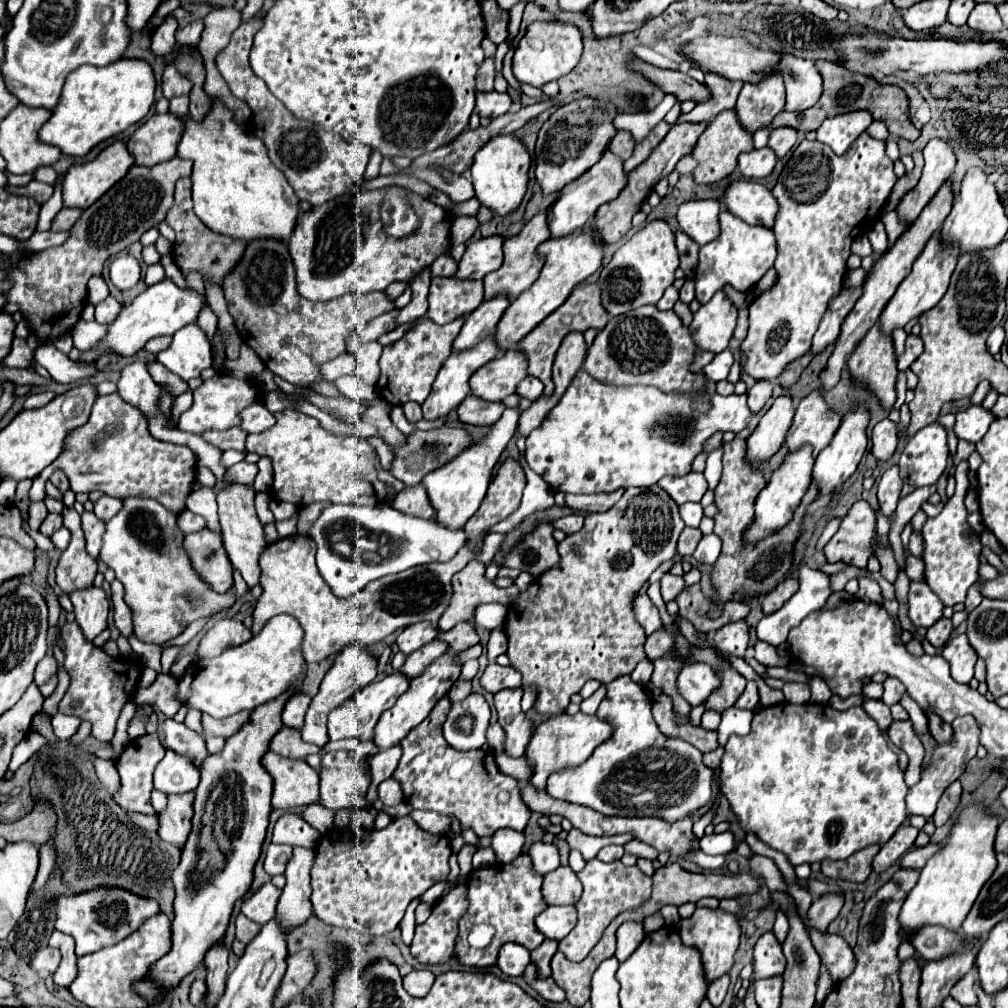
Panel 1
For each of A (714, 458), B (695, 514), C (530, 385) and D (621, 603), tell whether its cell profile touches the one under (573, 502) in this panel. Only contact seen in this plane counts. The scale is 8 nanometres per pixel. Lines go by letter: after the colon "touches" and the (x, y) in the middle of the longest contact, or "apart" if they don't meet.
A: apart
B: apart
C: apart
D: touches (608, 509)

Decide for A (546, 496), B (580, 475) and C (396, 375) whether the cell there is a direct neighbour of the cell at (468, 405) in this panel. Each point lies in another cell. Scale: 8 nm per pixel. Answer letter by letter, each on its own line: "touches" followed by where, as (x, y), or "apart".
A: apart
B: apart
C: apart

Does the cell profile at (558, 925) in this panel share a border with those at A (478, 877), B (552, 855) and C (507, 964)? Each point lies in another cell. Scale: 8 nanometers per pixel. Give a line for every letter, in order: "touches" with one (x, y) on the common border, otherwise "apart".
A: touches (536, 927)
B: apart
C: apart

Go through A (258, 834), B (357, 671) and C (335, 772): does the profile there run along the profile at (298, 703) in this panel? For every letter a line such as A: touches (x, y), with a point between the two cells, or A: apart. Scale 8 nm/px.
A: touches (284, 707)
B: touches (306, 713)
C: apart

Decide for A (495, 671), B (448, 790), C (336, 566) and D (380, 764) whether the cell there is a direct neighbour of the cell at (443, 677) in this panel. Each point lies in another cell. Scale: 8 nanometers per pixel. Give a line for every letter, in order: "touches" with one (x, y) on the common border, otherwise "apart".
A: apart
B: touches (424, 719)
C: apart
D: touches (389, 748)

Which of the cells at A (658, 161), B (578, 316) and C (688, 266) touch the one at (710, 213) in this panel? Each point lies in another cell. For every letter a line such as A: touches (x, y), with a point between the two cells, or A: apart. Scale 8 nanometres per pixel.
A: apart
B: apart
C: touches (689, 237)

